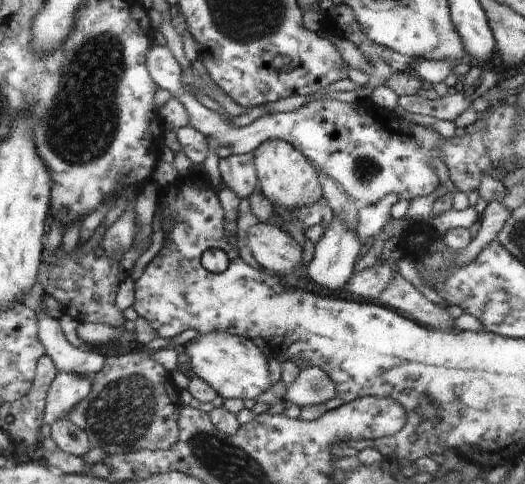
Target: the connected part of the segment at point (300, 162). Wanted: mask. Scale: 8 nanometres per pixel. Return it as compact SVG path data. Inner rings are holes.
M279 139L263 141L254 151L254 165L260 191L270 203L290 211L311 206L323 197L316 170L307 157L292 144Z

